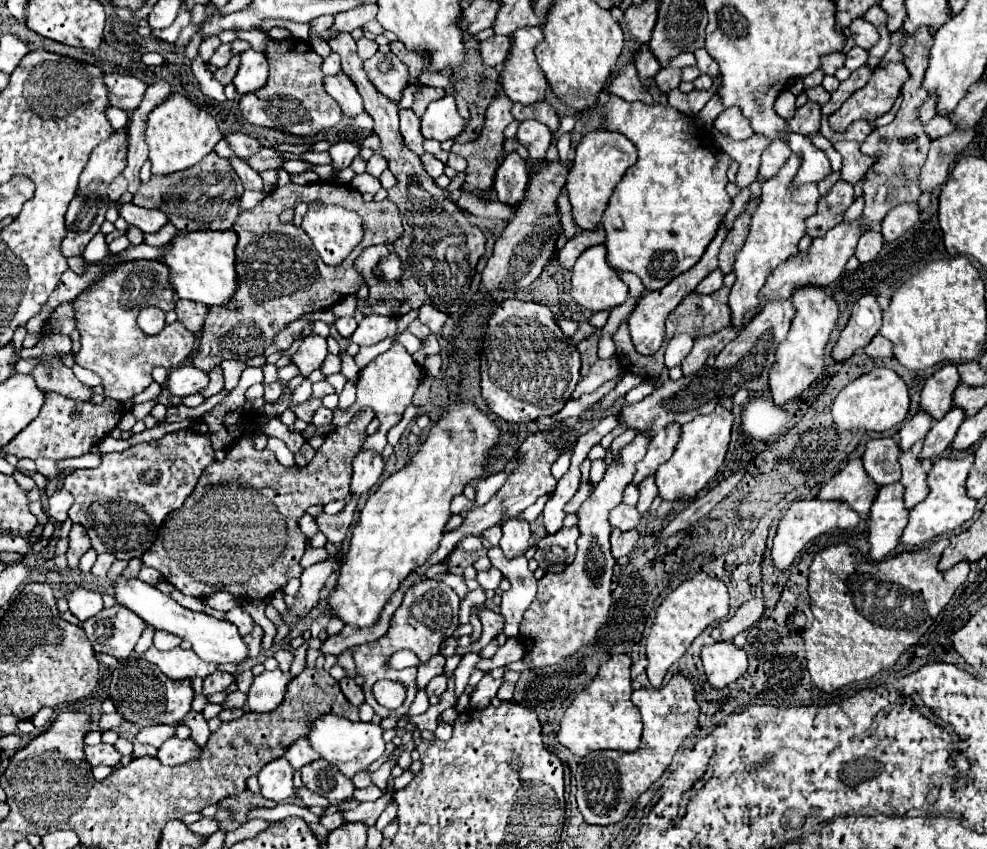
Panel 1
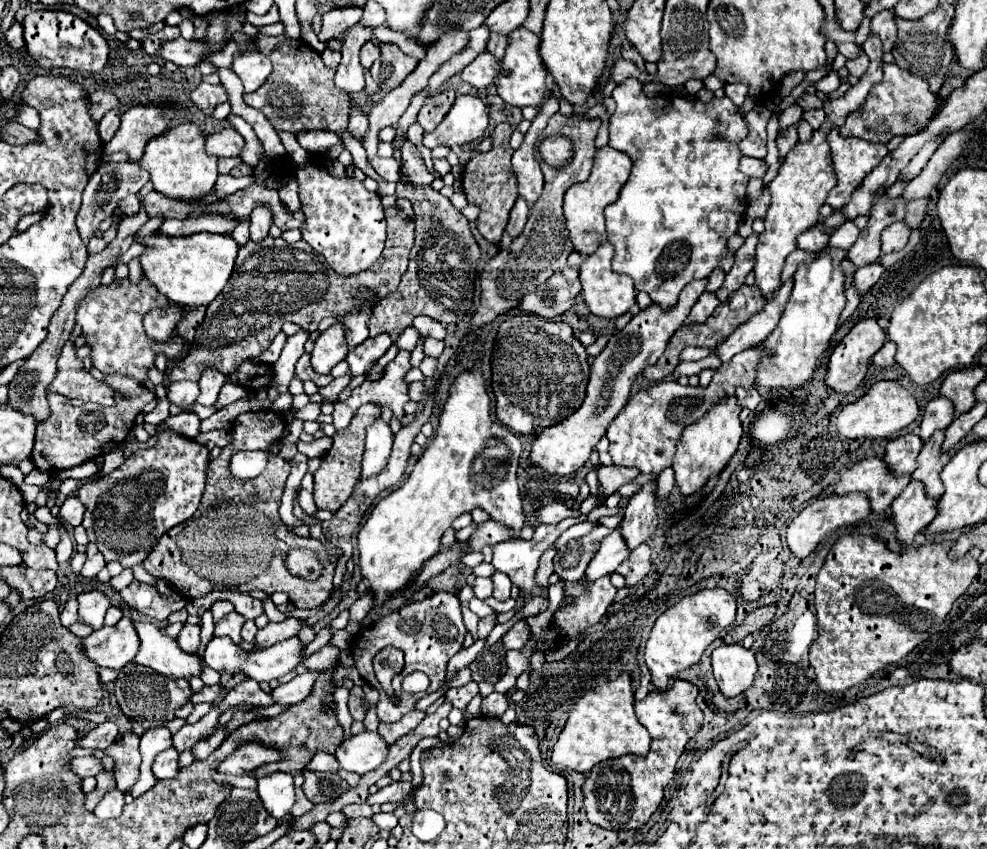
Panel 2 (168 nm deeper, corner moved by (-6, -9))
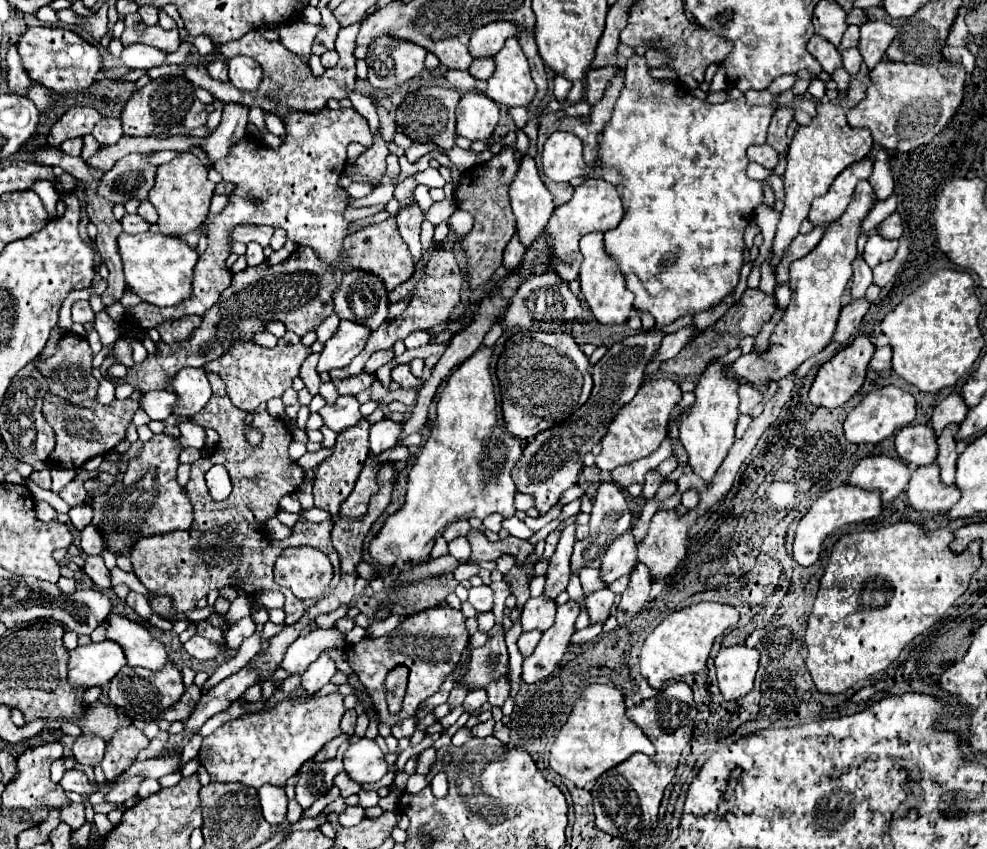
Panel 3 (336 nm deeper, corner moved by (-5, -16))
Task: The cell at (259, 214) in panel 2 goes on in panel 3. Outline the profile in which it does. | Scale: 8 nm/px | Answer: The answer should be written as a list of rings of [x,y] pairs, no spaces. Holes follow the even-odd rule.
[[[247,244],[247,266],[259,266],[265,262],[265,254],[263,254],[263,248],[259,244]]]

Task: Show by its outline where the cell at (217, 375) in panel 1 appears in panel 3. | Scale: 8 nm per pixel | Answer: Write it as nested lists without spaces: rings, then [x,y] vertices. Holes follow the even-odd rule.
[[[183,368],[171,378],[169,390],[179,396],[179,404],[175,404],[175,416],[195,416],[211,396],[211,384],[207,380],[207,372],[203,368]]]

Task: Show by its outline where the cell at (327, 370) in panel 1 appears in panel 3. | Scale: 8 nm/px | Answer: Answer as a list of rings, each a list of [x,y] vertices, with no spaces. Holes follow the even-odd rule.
[[[309,354],[309,356],[305,358],[305,362],[303,362],[303,366],[301,366],[301,374],[299,374],[299,378],[305,382],[307,390],[309,390],[313,396],[319,392],[319,384],[321,384],[319,374],[317,374],[317,360],[319,360],[319,354]]]

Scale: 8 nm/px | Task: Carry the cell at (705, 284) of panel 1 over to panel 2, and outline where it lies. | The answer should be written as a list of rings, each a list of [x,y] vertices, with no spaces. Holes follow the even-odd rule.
[[[710,291],[702,293],[700,299],[698,299],[698,303],[692,307],[692,311],[690,311],[690,315],[688,315],[688,319],[684,323],[690,325],[690,323],[702,323],[702,321],[706,321],[718,305],[720,305],[720,299],[716,297],[716,293],[710,293]]]

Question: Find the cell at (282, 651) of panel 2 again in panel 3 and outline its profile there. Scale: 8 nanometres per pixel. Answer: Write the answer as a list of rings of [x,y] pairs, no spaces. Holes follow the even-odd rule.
[[[335,626],[331,628],[315,628],[311,630],[307,636],[301,636],[297,638],[283,662],[281,662],[281,668],[285,668],[287,672],[291,674],[301,674],[311,662],[317,660],[317,656],[323,652],[323,650],[343,650],[347,646],[347,640],[345,640],[345,634],[341,634]]]

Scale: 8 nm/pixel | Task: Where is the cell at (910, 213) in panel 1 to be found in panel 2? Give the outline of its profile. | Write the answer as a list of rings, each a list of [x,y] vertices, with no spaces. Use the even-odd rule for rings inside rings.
[[[896,221],[892,225],[888,225],[882,233],[882,253],[892,253],[892,251],[900,251],[910,237],[910,227],[906,221]]]

